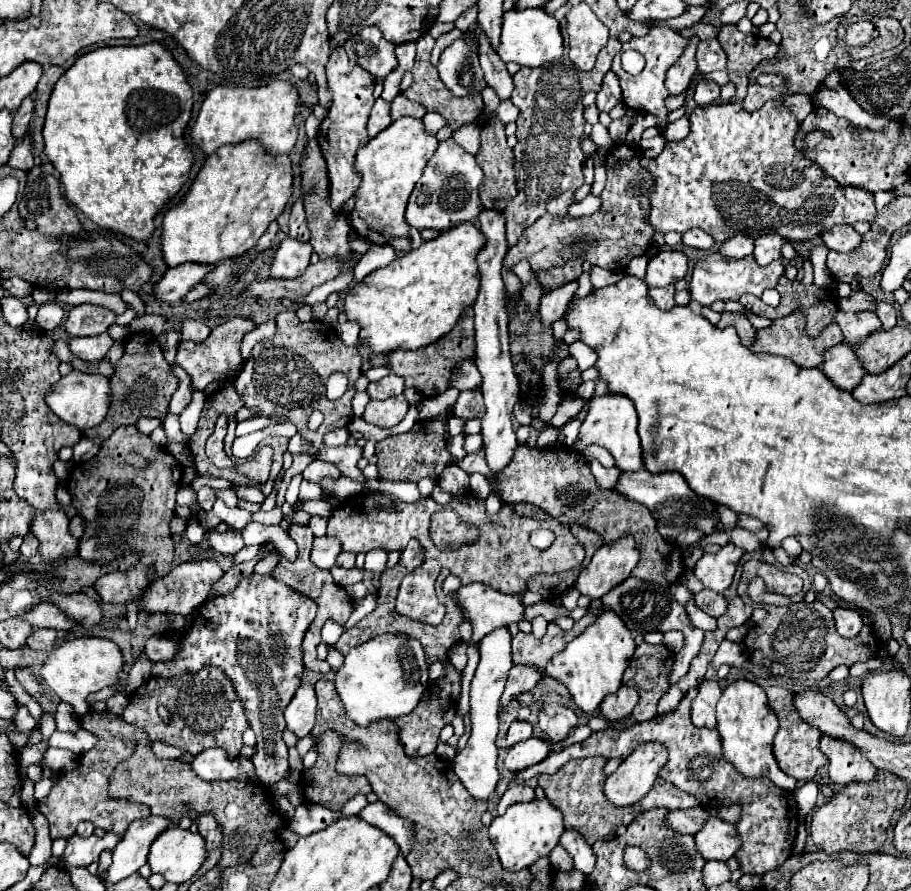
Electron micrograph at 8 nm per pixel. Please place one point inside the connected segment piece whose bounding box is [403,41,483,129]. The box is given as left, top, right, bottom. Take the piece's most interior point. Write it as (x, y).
(427, 89)

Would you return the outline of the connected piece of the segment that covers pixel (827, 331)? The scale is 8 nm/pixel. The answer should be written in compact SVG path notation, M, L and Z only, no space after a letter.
M797 311L797 313L791 313L787 317L781 317L777 321L773 321L773 325L769 329L759 331L757 345L753 345L751 351L753 353L769 353L769 355L787 357L795 365L809 369L809 367L823 365L823 353L827 349L831 349L833 345L839 345L839 343L843 343L843 333L841 333L839 325L827 325L817 337L809 337L805 333L805 315L801 311Z

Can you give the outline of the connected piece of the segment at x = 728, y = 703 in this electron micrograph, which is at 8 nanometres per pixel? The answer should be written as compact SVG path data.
M733 681L717 701L717 731L723 741L723 755L745 777L769 777L781 789L795 789L795 779L785 775L773 757L773 739L779 729L777 717L769 707L767 693L751 681Z

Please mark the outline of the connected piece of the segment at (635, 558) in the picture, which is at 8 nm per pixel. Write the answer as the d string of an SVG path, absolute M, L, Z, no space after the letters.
M621 535L617 541L603 545L581 571L575 587L593 599L603 597L609 589L625 581L639 563L639 549L633 535Z

